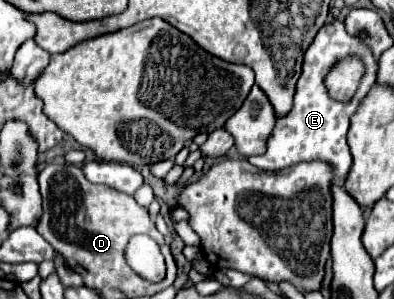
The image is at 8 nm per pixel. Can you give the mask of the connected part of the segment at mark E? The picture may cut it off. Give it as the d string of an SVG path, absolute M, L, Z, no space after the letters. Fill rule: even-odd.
M339 20L325 24L317 32L311 48L307 48L307 52L305 52L303 72L297 82L297 92L295 92L295 100L293 100L293 112L289 112L289 116L285 116L285 120L279 120L275 124L275 130L271 132L271 136L267 140L267 152L263 156L251 156L251 158L247 158L247 162L257 166L263 172L279 172L279 170L289 168L299 162L323 160L323 162L331 162L329 166L333 166L335 176L345 180L349 174L349 168L353 164L353 156L351 156L349 144L347 144L349 116L359 106L359 100L369 92L375 78L377 78L377 62L371 56L371 50L363 44L363 40L357 36L349 36L345 30L345 24ZM347 56L357 56L363 62L365 72L363 72L363 78L359 82L355 96L349 102L339 102L329 96L329 90L325 86L325 76L331 72L331 68L335 64L339 64Z

